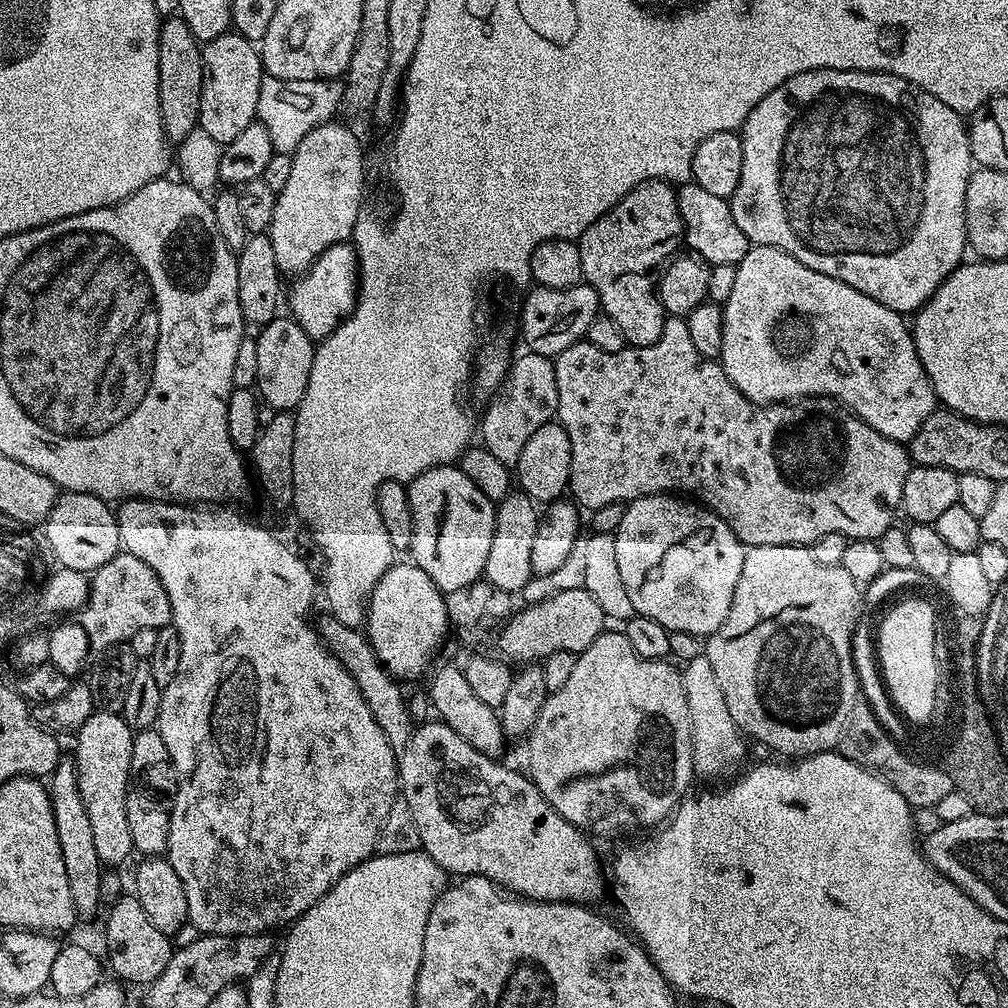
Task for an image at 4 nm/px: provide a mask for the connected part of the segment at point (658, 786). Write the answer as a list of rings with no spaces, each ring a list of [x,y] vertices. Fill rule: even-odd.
[[[605,630],[600,633],[586,650],[577,655],[574,662],[574,670],[570,678],[561,686],[557,692],[549,692],[544,699],[544,705],[536,713],[534,726],[527,733],[528,736],[528,768],[532,781],[542,790],[546,802],[554,806],[566,822],[570,822],[581,832],[596,836],[616,836],[619,832],[632,832],[635,828],[652,828],[663,825],[676,811],[677,804],[684,799],[688,788],[694,781],[692,771],[692,723],[690,722],[690,706],[686,706],[686,690],[684,689],[684,678],[681,669],[675,663],[668,664],[667,659],[647,660],[638,654],[634,654],[634,646],[624,637],[623,631]]]

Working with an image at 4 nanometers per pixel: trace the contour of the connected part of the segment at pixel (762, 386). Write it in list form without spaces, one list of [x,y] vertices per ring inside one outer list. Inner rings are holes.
[[[761,244],[749,247],[746,258],[742,258],[742,262],[736,265],[734,290],[722,307],[724,309],[722,354],[718,358],[718,363],[724,367],[724,373],[728,375],[730,382],[734,382],[737,390],[756,404],[783,404],[793,400],[803,400],[810,396],[830,396],[856,413],[856,417],[862,422],[878,430],[878,434],[901,442],[910,441],[915,432],[926,422],[927,416],[938,408],[936,391],[920,365],[918,350],[912,340],[912,333],[905,317],[899,312],[890,310],[890,306],[882,306],[882,302],[874,302],[874,298],[862,294],[862,290],[854,290],[854,286],[846,286],[846,282],[838,278],[830,278],[830,274],[810,270],[810,266],[798,262],[798,258],[786,254],[781,248],[771,248]]]

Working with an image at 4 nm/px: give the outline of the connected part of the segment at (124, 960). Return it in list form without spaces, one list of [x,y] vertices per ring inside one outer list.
[[[121,895],[109,908],[112,909],[104,920],[104,948],[108,951],[106,964],[107,967],[108,964],[112,967],[111,975],[128,986],[151,984],[169,964],[169,958],[174,951],[171,939],[150,925],[150,920],[146,918],[145,910],[135,895]]]

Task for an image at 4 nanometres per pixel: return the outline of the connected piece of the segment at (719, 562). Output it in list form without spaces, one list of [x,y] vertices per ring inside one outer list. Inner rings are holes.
[[[657,494],[655,496],[639,496],[637,500],[631,501],[625,507],[622,522],[617,526],[614,533],[616,538],[614,555],[618,557],[618,574],[622,574],[622,586],[626,586],[626,594],[630,598],[635,615],[654,618],[654,622],[658,622],[658,626],[662,626],[670,634],[681,632],[697,638],[707,638],[714,635],[724,625],[730,614],[730,606],[734,602],[734,586],[738,586],[738,578],[742,575],[746,545],[734,534],[734,530],[730,530],[730,526],[726,526],[726,522],[714,515],[710,509],[701,506],[699,503],[680,499],[684,498],[677,498],[672,494]]]

